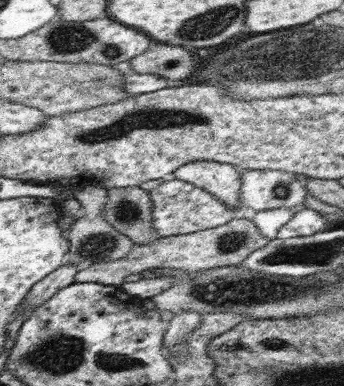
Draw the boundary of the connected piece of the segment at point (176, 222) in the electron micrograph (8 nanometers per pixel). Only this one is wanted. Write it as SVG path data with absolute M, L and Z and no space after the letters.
M176 178L162 182L160 187L154 188L154 191L150 194L154 200L153 216L156 232L159 233L160 239L162 237L187 235L226 224L234 219L238 212L238 210L228 208L222 200L214 198L204 188L198 188L194 184Z

